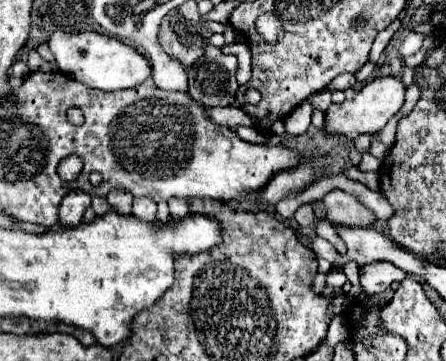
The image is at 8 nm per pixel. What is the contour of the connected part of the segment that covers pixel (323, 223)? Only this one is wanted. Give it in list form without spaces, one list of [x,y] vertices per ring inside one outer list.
[[[317,214],[317,224],[315,224],[315,230],[317,230],[317,236],[321,236],[321,238],[325,238],[325,240],[329,240],[333,246],[335,246],[335,250],[337,252],[345,252],[347,250],[347,246],[343,244],[343,240],[337,236],[337,230],[335,230],[335,226],[333,224],[329,224],[321,214]]]

